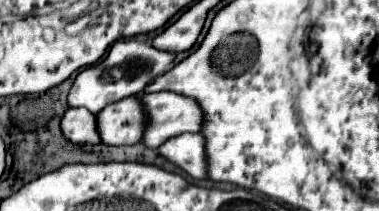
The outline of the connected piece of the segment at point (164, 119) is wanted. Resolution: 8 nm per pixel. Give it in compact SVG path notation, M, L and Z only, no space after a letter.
M162 90L154 94L140 94L140 100L148 112L148 128L142 140L148 148L156 150L168 138L184 132L200 132L204 116L192 98L182 98L182 94Z

